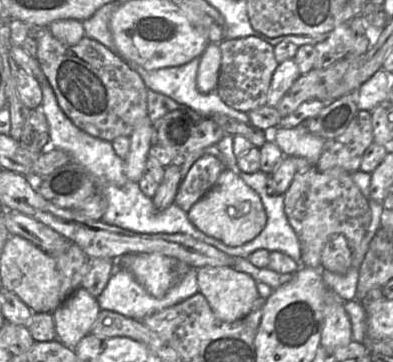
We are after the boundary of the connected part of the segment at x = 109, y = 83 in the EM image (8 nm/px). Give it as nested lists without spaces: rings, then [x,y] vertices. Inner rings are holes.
[[[29,26],[29,37],[36,39],[36,60],[56,96],[58,105],[72,123],[93,137],[113,142],[116,137],[129,137],[147,112],[147,90],[143,79],[117,53],[100,42],[84,36],[76,45],[67,45],[56,39],[48,26]]]

